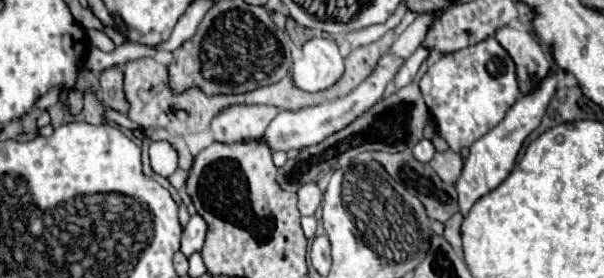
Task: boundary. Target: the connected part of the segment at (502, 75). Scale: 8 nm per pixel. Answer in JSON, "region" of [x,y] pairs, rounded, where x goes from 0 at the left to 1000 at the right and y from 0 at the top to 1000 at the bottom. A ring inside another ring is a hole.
{"region":[[[820,137],[724,209],[697,281],[694,309],[714,417],[724,432],[727,482],[740,504],[750,547],[780,525],[823,453],[859,353],[853,230]]]}

